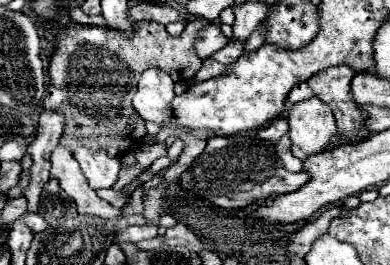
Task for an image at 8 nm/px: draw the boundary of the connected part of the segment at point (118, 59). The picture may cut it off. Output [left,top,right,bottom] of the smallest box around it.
[43,18,205,156]

